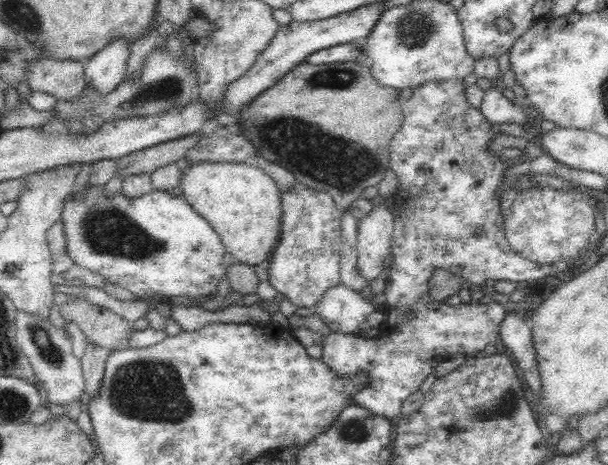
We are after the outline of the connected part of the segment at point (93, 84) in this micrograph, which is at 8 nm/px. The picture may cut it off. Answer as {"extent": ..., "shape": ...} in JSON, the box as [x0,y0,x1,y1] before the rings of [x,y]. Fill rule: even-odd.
{"extent":[84,37,130,94],"shape":[[[119,37],[111,39],[84,63],[85,82],[93,91],[107,94],[125,79],[130,44]]]}

